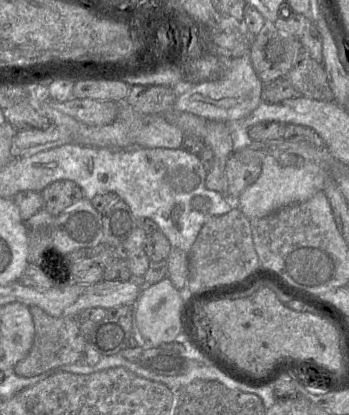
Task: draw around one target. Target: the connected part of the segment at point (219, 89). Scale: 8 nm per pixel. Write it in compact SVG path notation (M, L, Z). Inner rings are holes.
M248 54L228 60L228 66L217 80L197 84L181 79L172 89L175 94L173 111L189 112L220 123L237 123L258 107L264 84L257 76Z

